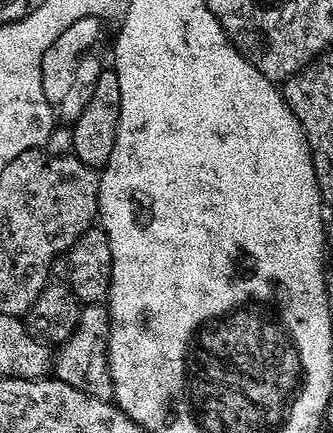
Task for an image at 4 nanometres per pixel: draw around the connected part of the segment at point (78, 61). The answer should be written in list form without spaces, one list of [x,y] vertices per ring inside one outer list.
[[[98,16],[82,17],[62,32],[42,57],[40,62],[42,89],[46,93],[50,109],[61,124],[75,123],[78,117],[82,117],[82,109],[86,109],[90,97],[94,97],[94,85],[98,85],[98,77],[102,70],[100,38],[104,35],[103,25],[105,24]]]

